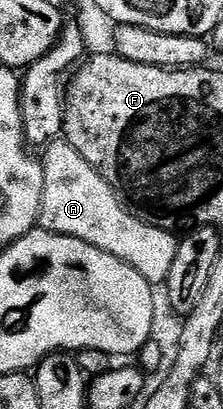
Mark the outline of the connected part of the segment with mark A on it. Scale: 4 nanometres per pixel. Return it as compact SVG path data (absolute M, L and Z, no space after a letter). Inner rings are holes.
M55 139L43 148L42 162L44 192L39 226L43 230L52 231L55 235L78 237L78 241L86 241L94 245L94 249L102 249L126 261L126 265L138 269L138 273L142 273L148 283L167 284L170 265L174 265L174 253L178 253L178 239L173 232L144 223L132 214L115 189L67 139Z

